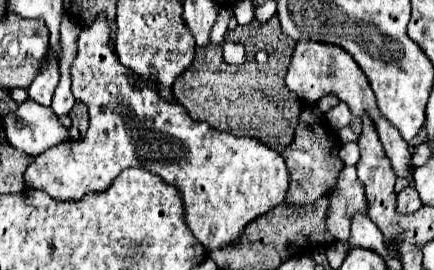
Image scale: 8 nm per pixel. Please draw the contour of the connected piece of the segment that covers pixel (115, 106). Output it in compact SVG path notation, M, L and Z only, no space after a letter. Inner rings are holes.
M99 16L95 26L83 28L77 36L77 54L71 64L71 92L89 108L89 130L81 140L67 140L67 144L59 144L59 148L51 148L43 156L37 156L25 170L27 188L43 190L59 202L77 202L87 192L107 190L125 168L145 168L179 190L185 208L185 224L207 252L237 244L249 222L285 202L289 172L285 160L275 150L263 146L255 138L237 138L207 128L207 124L193 122L177 102L161 100L155 84L129 86L129 70L119 64L115 52L109 48L109 24L105 16Z

